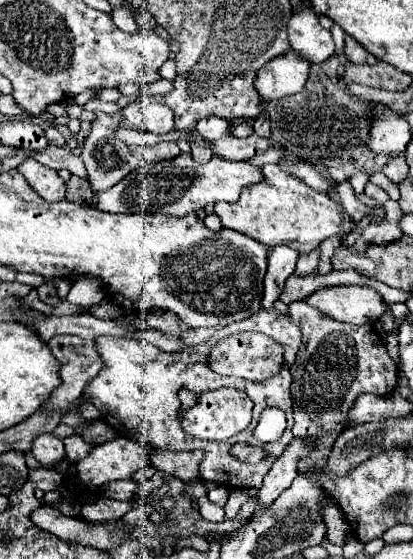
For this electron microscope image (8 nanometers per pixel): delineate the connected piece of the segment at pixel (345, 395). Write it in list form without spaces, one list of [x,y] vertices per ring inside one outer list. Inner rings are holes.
[[[303,300],[293,302],[289,306],[289,318],[301,328],[303,342],[297,352],[297,360],[291,366],[291,398],[293,398],[293,419],[295,420],[292,429],[295,438],[311,440],[314,446],[310,454],[298,464],[298,474],[313,472],[315,466],[321,466],[327,462],[335,438],[341,434],[339,424],[345,420],[347,410],[353,406],[355,398],[359,394],[389,394],[397,384],[397,366],[387,354],[385,344],[381,344],[379,334],[373,330],[371,324],[365,326],[349,326],[345,322],[337,322],[325,314],[321,314],[317,308],[307,306]]]

